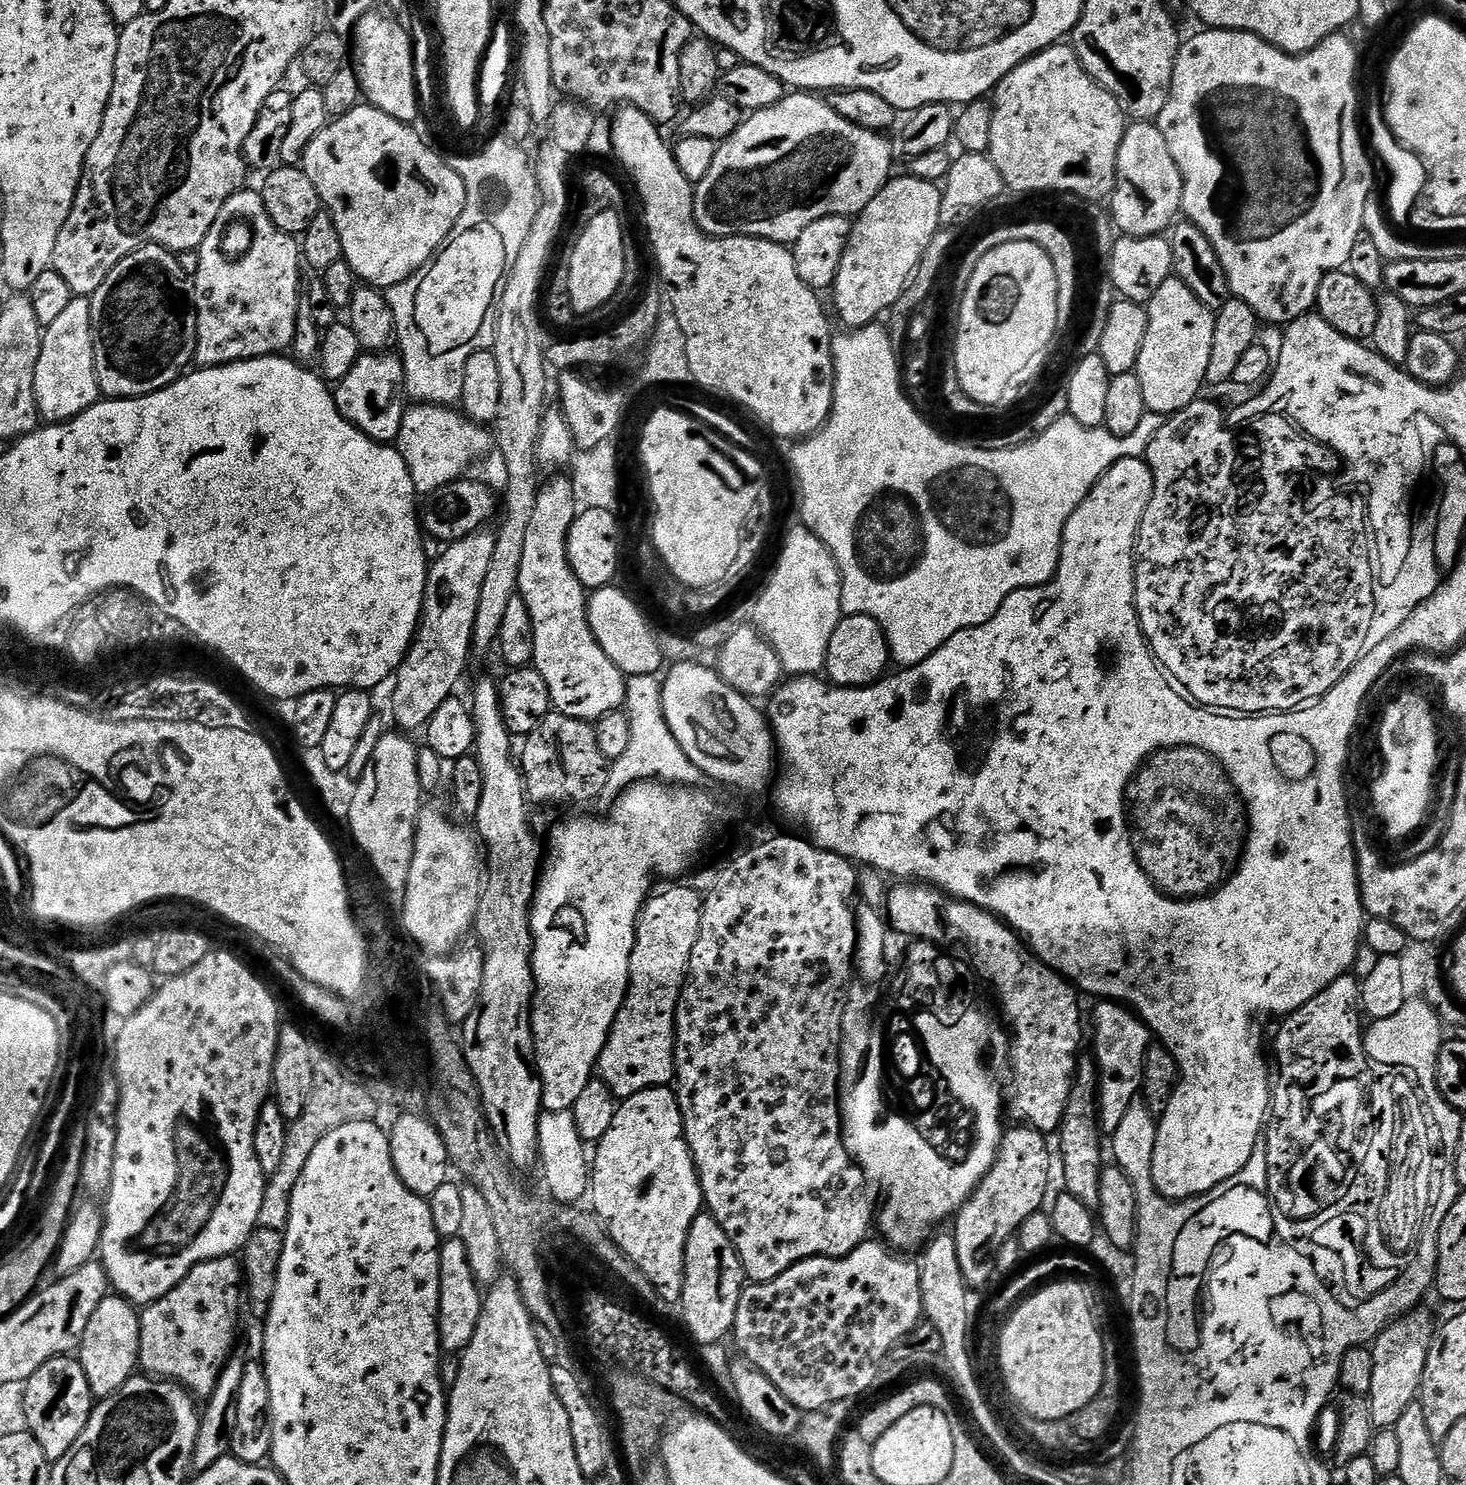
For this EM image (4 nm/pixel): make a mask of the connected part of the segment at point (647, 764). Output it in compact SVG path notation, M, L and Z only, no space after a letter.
M638 674L627 677L627 682L624 708L630 718L630 743L627 744L622 758L611 761L607 795L615 798L639 780L655 780L673 786L699 785L696 783L702 780L702 774L698 766L694 766L694 762L686 758L682 746L678 746L678 738L674 738L674 734L670 734L670 726L666 726L661 677Z

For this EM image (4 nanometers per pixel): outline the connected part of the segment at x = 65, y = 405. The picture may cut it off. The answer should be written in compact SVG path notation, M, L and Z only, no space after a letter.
M77 296L66 306L66 311L44 329L42 350L34 374L36 408L48 424L62 424L73 420L101 399L96 377L94 338L92 337L92 301Z

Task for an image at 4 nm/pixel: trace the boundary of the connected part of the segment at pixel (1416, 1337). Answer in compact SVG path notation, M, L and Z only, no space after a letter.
M1413 1310L1393 1320L1371 1345L1374 1358L1374 1378L1368 1391L1370 1414L1374 1414L1377 1429L1395 1429L1398 1418L1406 1406L1417 1403L1422 1374L1426 1370L1426 1358L1434 1339L1434 1323L1421 1310Z

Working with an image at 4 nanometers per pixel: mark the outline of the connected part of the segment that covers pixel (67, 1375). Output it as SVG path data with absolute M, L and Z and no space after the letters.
M71 1355L55 1356L50 1362L38 1366L38 1370L34 1370L26 1383L28 1431L32 1433L38 1446L42 1446L48 1461L63 1461L74 1442L78 1442L82 1430L86 1430L86 1422L92 1416L94 1397L86 1378L86 1370L82 1370L79 1359Z

